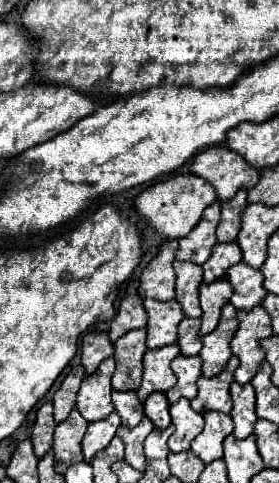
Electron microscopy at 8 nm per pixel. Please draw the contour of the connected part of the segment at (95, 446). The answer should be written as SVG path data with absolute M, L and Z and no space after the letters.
M116 413L108 415L106 421L94 421L88 425L88 431L82 439L82 451L84 451L84 461L90 463L92 457L106 449L108 443L112 441L112 437L116 435L116 429L120 425L120 417Z

